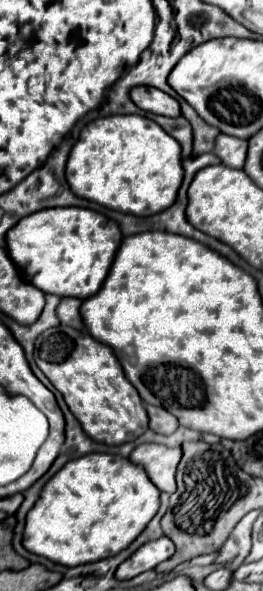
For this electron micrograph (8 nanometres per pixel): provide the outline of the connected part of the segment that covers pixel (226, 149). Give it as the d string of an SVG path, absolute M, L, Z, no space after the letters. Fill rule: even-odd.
M218 134L214 154L222 160L224 166L240 170L246 164L246 140L232 138L228 134Z

